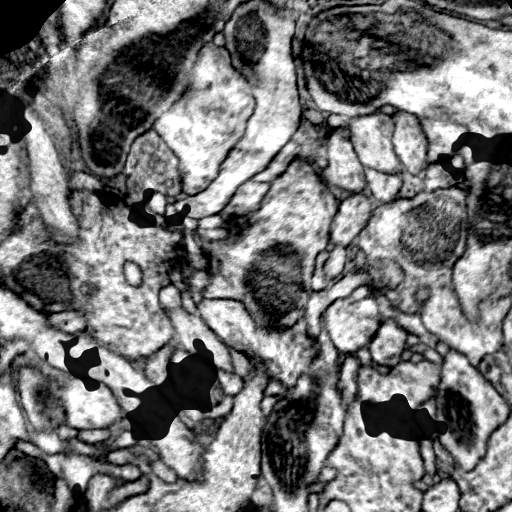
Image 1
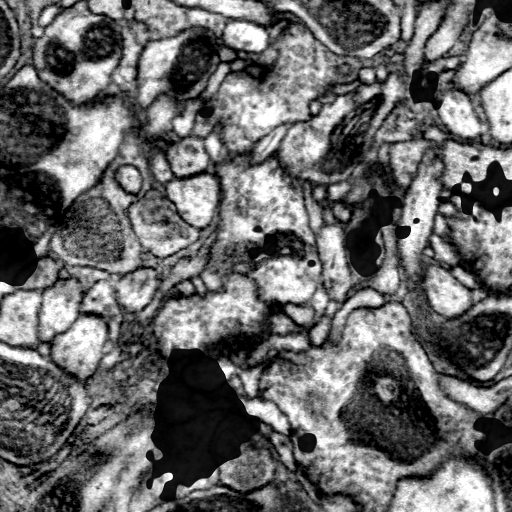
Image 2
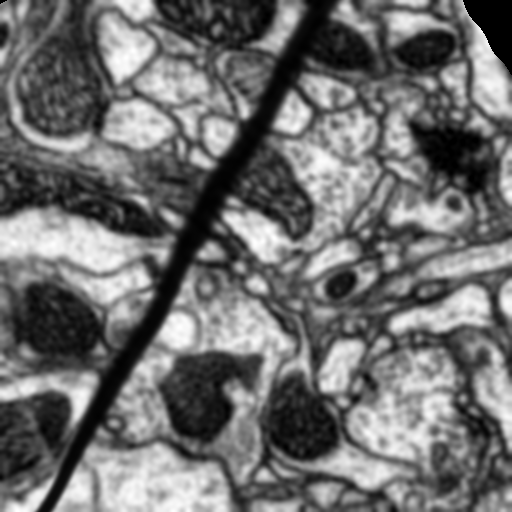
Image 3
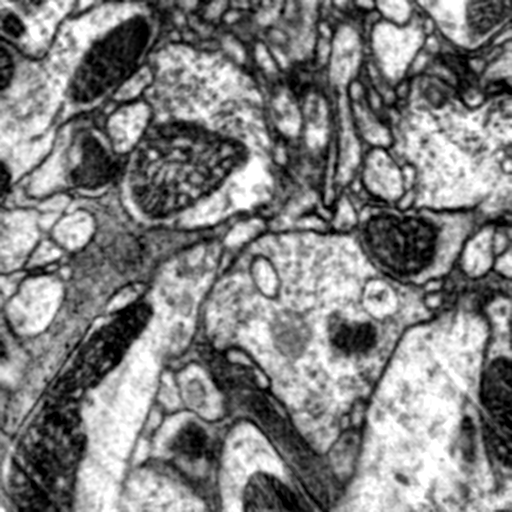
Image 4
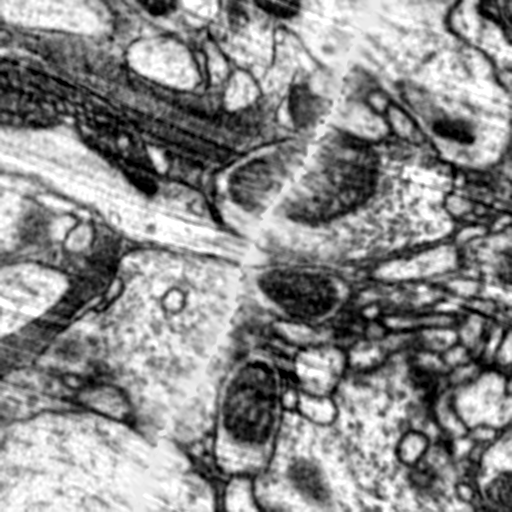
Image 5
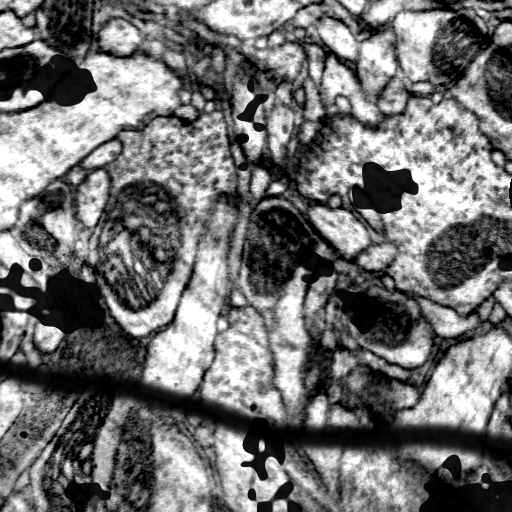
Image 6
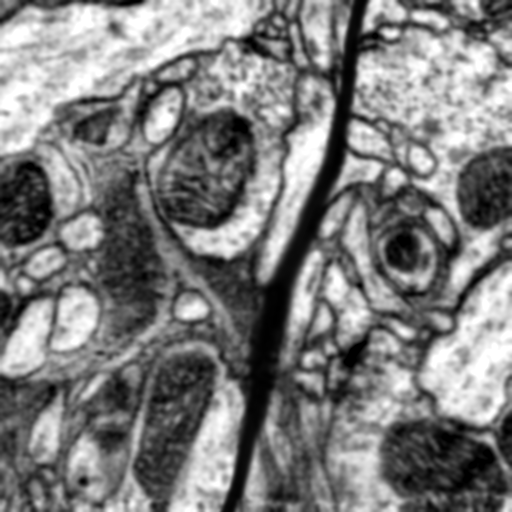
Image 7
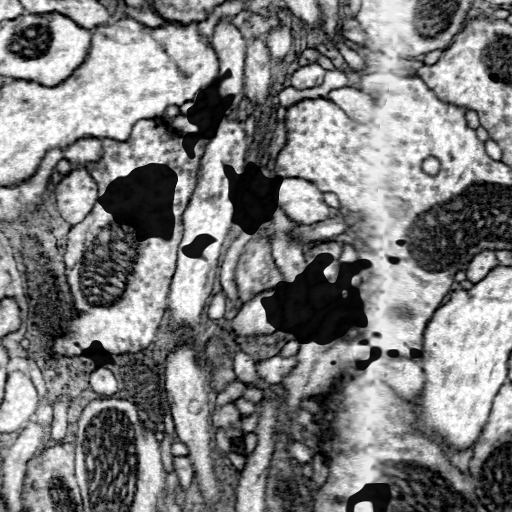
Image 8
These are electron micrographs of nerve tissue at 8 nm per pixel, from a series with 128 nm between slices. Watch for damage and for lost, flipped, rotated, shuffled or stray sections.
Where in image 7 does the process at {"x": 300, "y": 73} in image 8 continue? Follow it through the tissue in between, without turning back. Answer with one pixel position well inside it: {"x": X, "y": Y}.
{"x": 380, "y": 9}

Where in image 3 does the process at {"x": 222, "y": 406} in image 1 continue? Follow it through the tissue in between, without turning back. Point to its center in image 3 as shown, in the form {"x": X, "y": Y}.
{"x": 365, "y": 234}

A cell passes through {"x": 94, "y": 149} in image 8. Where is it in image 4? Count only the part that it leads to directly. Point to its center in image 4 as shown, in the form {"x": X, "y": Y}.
{"x": 129, "y": 91}

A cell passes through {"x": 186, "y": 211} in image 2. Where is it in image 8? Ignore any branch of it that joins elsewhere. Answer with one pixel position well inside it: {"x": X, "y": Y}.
{"x": 77, "y": 194}

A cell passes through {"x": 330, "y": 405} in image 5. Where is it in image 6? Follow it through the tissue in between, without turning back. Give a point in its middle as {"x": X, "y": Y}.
{"x": 375, "y": 259}

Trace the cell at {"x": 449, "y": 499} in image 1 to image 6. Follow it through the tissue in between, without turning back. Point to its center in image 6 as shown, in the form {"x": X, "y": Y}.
{"x": 118, "y": 39}

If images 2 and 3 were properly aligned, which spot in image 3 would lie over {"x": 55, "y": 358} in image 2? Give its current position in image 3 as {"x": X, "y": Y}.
{"x": 121, "y": 108}

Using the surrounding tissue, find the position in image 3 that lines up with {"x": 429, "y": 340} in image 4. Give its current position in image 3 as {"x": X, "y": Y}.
{"x": 220, "y": 475}

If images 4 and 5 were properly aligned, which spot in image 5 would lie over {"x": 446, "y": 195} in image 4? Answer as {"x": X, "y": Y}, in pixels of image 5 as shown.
{"x": 303, "y": 460}

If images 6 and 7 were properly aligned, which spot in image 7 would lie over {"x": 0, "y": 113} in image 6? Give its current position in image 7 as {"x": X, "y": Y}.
{"x": 78, "y": 13}

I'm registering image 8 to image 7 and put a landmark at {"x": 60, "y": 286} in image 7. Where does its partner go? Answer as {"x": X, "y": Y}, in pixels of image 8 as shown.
{"x": 5, "y": 363}

